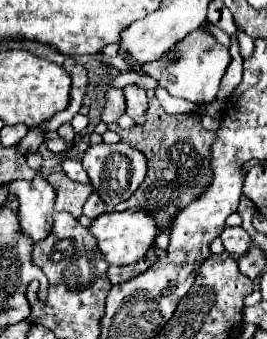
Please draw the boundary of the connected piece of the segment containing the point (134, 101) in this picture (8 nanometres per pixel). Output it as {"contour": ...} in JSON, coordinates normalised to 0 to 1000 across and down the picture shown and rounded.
{"contour":[[[472,251],[464,280],[472,280],[472,333],[502,351],[502,363],[517,363],[517,369],[539,363],[547,327],[554,327],[547,263],[509,257],[509,251]]]}

